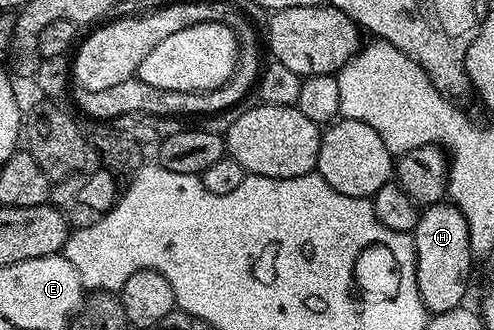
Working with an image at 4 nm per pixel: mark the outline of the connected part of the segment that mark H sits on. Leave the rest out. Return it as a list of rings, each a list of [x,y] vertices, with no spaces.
[[[452,203],[430,205],[420,210],[411,234],[417,256],[417,286],[430,314],[462,308],[475,254],[469,245],[469,228],[463,211]]]

